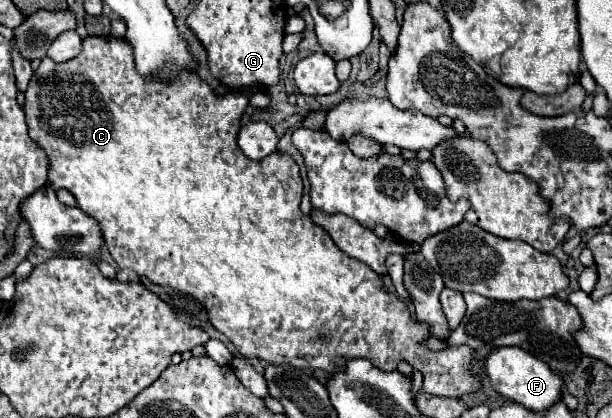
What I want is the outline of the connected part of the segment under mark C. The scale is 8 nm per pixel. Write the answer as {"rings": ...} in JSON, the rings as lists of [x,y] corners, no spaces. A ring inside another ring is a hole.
{"rings":[[[86,37],[82,53],[76,59],[56,63],[50,57],[44,57],[40,67],[34,71],[30,85],[26,89],[26,121],[28,121],[28,133],[30,139],[34,139],[48,155],[50,159],[50,175],[48,185],[52,189],[68,189],[76,201],[78,207],[92,215],[96,221],[100,221],[102,235],[106,241],[106,247],[120,269],[132,269],[140,277],[150,279],[156,285],[166,285],[174,291],[186,293],[196,297],[212,321],[212,325],[222,331],[234,347],[246,357],[246,359],[264,359],[268,363],[276,365],[290,365],[290,367],[318,367],[324,371],[334,371],[336,367],[342,367],[348,359],[354,357],[366,357],[380,369],[396,369],[400,361],[408,361],[414,369],[420,369],[424,373],[424,391],[440,397],[462,397],[464,393],[478,391],[480,379],[472,371],[472,349],[470,347],[446,347],[444,351],[430,351],[424,345],[420,345],[424,339],[430,337],[430,331],[424,323],[418,323],[410,319],[410,313],[406,309],[406,303],[402,303],[394,293],[384,291],[384,283],[380,277],[362,261],[356,261],[348,257],[344,251],[338,249],[338,245],[332,241],[332,237],[318,227],[312,219],[308,219],[300,211],[300,199],[302,199],[302,179],[300,169],[296,161],[286,153],[272,153],[268,159],[252,161],[248,159],[240,147],[238,147],[238,133],[240,133],[240,119],[244,115],[244,109],[248,107],[248,99],[238,93],[228,95],[216,95],[212,87],[202,81],[198,75],[196,79],[188,79],[180,91],[170,91],[164,95],[164,91],[156,91],[156,87],[148,87],[148,83],[140,83],[140,75],[136,75],[136,69],[132,67],[132,49],[124,39],[112,39],[108,37]]]}

